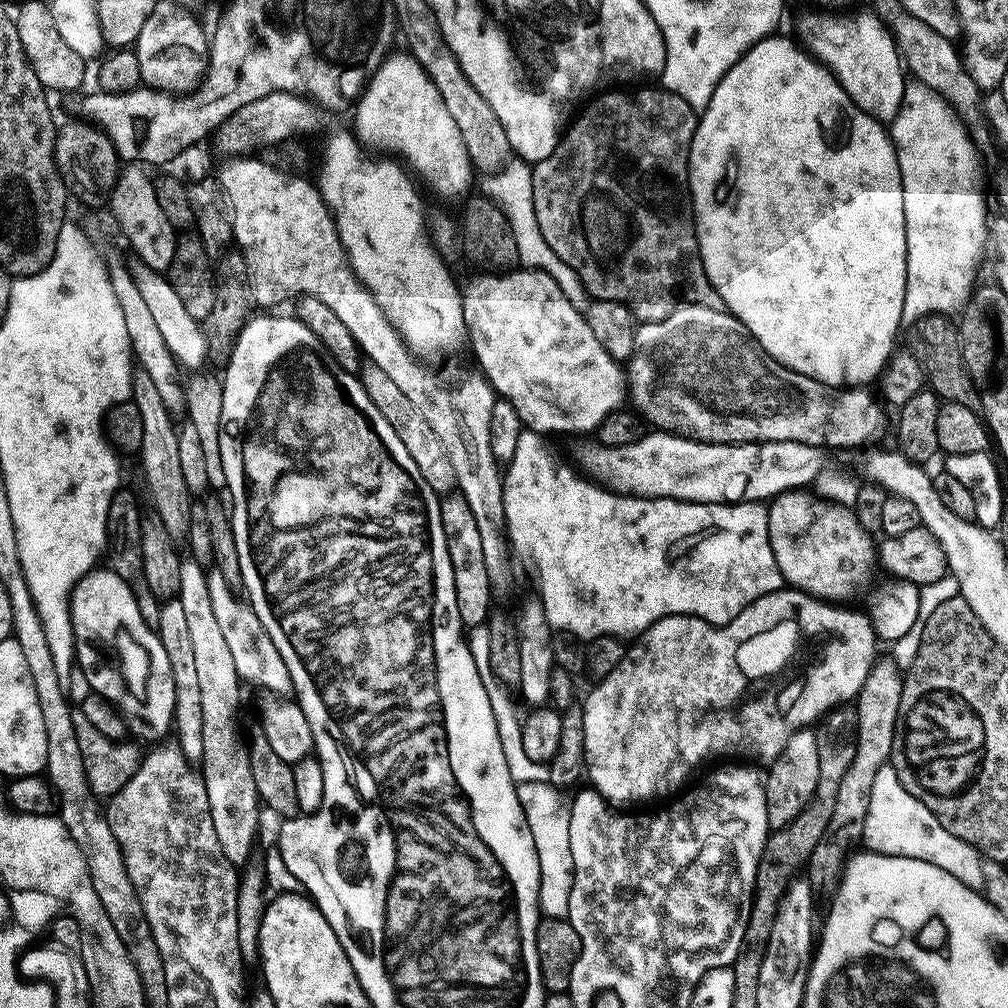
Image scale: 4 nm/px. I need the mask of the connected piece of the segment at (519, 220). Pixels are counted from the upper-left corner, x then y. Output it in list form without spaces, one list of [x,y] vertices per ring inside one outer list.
[[[516,158],[502,172],[497,172],[494,176],[484,176],[482,182],[484,182],[483,195],[495,200],[510,222],[518,246],[520,264],[525,269],[550,274],[550,278],[554,278],[554,282],[558,282],[562,294],[566,294],[570,303],[577,306],[587,305],[590,296],[588,292],[584,293],[585,281],[577,276],[573,268],[566,266],[566,262],[562,262],[562,258],[558,258],[558,254],[554,254],[554,250],[550,250],[550,246],[546,246],[546,238],[542,238],[542,230],[538,230],[538,218],[534,214],[532,168],[525,161]]]

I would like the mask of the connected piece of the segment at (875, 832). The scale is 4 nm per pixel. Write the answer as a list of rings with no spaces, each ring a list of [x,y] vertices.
[[[891,763],[884,764],[874,777],[862,840],[868,843],[866,848],[869,852],[930,862],[958,878],[958,882],[967,888],[983,889],[984,860],[979,848],[962,842],[962,838],[954,838],[954,834],[950,834],[950,830],[946,830],[946,826],[942,826],[942,822],[938,822],[938,818],[934,818],[934,814],[930,814],[930,810],[926,810],[926,806],[906,790],[906,786],[902,786]]]

